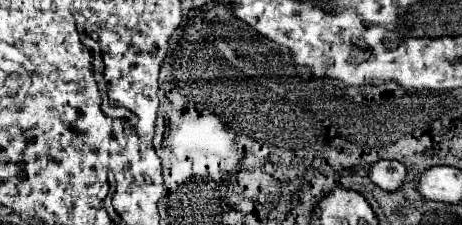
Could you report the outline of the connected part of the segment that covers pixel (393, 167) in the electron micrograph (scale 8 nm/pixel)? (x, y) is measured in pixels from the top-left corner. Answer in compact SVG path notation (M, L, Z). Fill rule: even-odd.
M381 159L369 167L369 179L385 191L395 191L405 181L405 165Z

